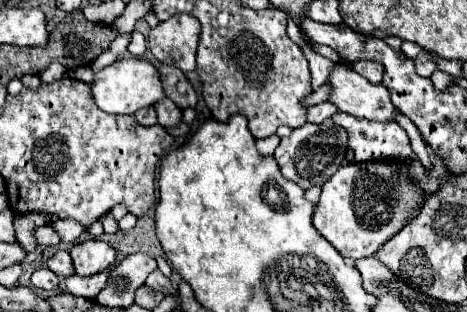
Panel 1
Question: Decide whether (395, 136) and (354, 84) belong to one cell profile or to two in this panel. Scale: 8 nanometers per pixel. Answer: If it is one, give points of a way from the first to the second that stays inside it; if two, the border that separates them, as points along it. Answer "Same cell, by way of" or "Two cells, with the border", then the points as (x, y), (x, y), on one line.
Two cells, with the border (339, 111), (348, 113), (353, 117), (368, 119), (369, 121), (376, 121), (381, 123), (390, 123), (391, 121), (395, 121)

